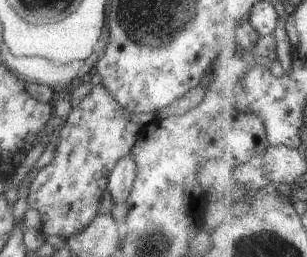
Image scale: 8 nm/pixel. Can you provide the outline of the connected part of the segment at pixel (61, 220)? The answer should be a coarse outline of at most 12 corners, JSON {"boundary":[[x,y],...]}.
{"boundary":[[100,83],[27,186],[39,231],[94,220],[141,126]]}

